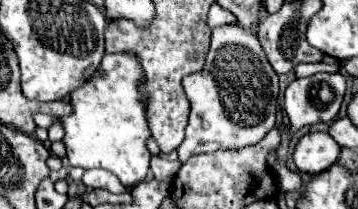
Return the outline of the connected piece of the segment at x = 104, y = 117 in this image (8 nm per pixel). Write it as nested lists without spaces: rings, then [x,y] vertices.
[[[131,52],[105,54],[97,72],[71,94],[73,112],[63,118],[35,114],[33,120],[39,128],[49,130],[51,124],[59,122],[65,130],[63,144],[71,166],[77,168],[105,168],[113,172],[119,182],[127,188],[145,180],[149,172],[151,152],[147,140],[151,138],[149,124],[145,120],[145,96],[139,86],[143,84],[141,62]]]

